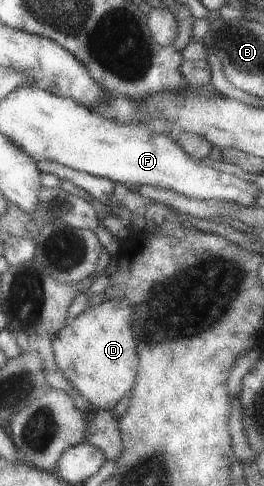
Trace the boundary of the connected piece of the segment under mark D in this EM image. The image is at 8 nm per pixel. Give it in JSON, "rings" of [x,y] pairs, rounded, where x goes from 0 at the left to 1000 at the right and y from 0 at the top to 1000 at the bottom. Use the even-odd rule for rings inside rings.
{"rings":[[[398,617],[386,626],[337,632],[284,656],[261,658],[250,671],[197,700],[205,741],[216,757],[239,767],[269,802],[292,805],[330,821],[348,842],[420,846],[511,790],[519,772],[519,704],[504,683],[508,634],[481,617]]]}

